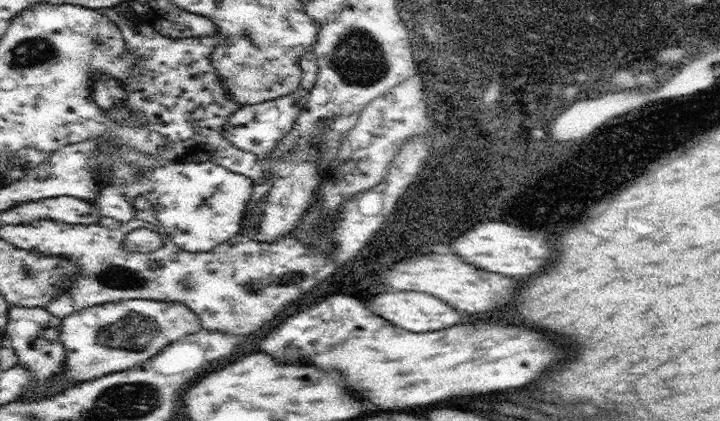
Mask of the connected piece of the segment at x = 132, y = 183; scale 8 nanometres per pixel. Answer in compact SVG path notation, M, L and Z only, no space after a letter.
M119 160L111 164L111 170L105 176L105 184L97 192L93 204L95 212L103 218L115 218L121 224L133 220L133 198L145 196L155 208L157 220L163 226L161 234L167 234L173 244L185 252L209 252L219 244L225 244L229 238L241 234L243 214L251 198L253 182L231 170L225 170L213 162L195 162L195 164L167 164L139 174L131 164Z

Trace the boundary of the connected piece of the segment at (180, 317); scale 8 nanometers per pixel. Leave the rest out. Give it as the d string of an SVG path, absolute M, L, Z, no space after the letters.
M121 300L77 310L61 320L59 340L65 348L65 372L59 376L61 380L57 380L57 386L67 382L81 384L85 380L97 380L105 374L133 368L135 364L151 360L165 346L199 330L203 330L201 320L197 320L193 312L185 308L185 304L167 304L159 300Z

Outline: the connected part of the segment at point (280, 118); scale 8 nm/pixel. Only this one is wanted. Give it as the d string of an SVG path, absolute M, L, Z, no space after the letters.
M299 88L299 90L293 90L293 94L275 98L271 102L263 102L257 106L255 104L241 106L233 116L229 116L229 122L223 126L223 136L225 140L233 142L233 146L239 150L251 152L255 156L267 156L279 146L279 140L291 132L305 102L307 102L307 92Z

